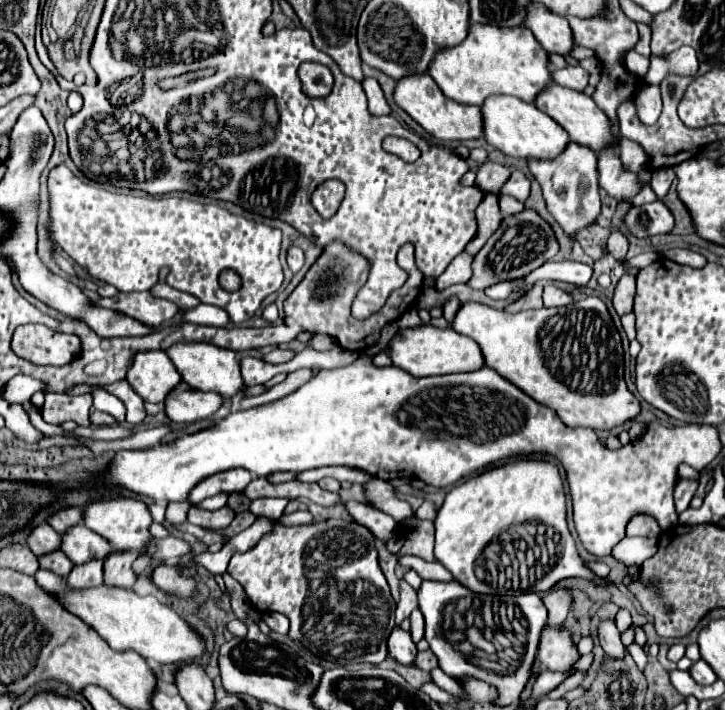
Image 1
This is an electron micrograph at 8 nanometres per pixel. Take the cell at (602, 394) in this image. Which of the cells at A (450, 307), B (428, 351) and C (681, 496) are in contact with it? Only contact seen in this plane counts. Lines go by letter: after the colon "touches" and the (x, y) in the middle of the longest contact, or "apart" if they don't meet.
A: touches (454, 315)
B: touches (473, 340)
C: apart

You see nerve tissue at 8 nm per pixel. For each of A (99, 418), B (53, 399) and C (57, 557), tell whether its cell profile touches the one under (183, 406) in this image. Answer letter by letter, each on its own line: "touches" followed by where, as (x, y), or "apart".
A: apart
B: apart
C: apart

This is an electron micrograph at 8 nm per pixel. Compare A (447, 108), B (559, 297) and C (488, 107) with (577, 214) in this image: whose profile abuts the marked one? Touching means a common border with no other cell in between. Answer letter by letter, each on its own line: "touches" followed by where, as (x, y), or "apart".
A: apart
B: apart
C: touches (549, 158)

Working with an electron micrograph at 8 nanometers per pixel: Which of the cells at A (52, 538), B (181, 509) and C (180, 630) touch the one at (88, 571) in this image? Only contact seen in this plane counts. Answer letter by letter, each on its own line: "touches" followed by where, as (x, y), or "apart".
A: apart
B: apart
C: touches (82, 588)

